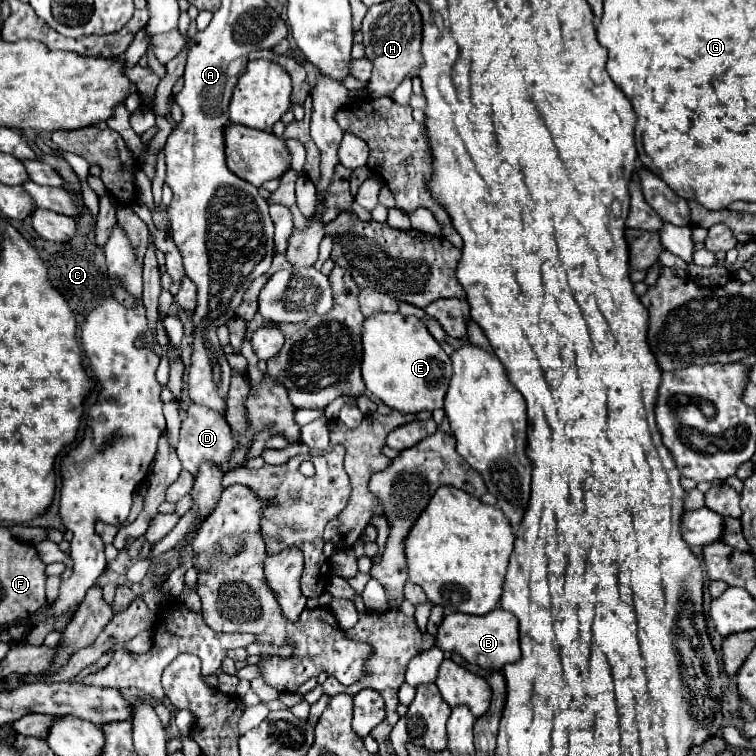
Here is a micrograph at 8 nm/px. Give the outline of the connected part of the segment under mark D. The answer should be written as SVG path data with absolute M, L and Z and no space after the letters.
M189 405L189 409L183 415L183 421L181 421L179 443L177 443L177 455L179 455L183 469L187 469L189 473L195 475L197 467L203 461L217 461L219 465L225 465L229 461L229 455L233 453L235 445L237 443L231 439L229 425L223 415L219 415L217 411L213 411L209 407L203 407L203 405Z

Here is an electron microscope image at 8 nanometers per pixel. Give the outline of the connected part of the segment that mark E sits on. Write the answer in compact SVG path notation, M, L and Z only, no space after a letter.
M401 313L371 315L363 323L361 343L363 383L385 405L401 413L435 411L443 407L443 397L453 375L453 363L433 335L429 335L421 319L403 317Z

